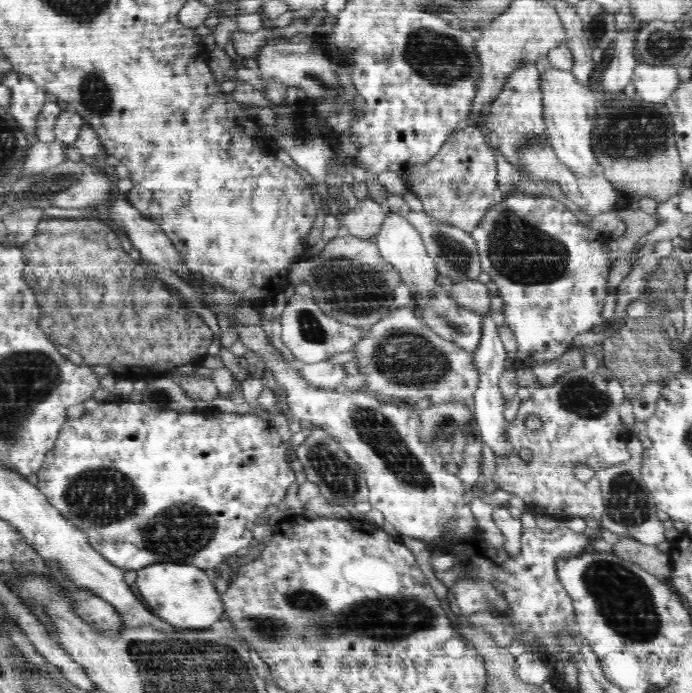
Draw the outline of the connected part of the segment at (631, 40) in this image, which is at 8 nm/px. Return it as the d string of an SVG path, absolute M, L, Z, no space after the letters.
M624 30L616 34L614 56L604 69L600 82L604 93L618 94L632 82L632 76L634 76L634 70L639 61L635 56L636 34L636 30Z

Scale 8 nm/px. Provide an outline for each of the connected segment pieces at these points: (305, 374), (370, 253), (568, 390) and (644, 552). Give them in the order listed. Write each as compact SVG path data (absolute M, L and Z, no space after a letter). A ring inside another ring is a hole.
M327 360L300 364L299 373L312 387L324 390L336 390L347 375L342 364L333 365Z
M344 231L328 241L321 253L292 264L288 275L295 282L307 282L315 301L325 300L334 308L356 316L370 312L386 316L394 309L395 288L402 283L401 274L382 258L376 243Z
M585 366L565 372L564 376L558 378L552 385L535 390L528 400L520 403L518 414L509 423L507 431L507 440L513 453L517 455L520 450L526 448L532 453L532 460L524 462L513 455L496 459L493 481L500 489L520 496L534 515L558 518L561 522L576 516L600 521L605 512L605 504L599 478L594 475L588 481L582 482L576 478L574 468L578 464L586 464L596 474L630 460L631 455L627 446L634 432L628 432L620 419L620 406L624 400L625 393L621 382L614 378L603 378L596 371L590 372ZM531 414L538 415L542 419L543 428L539 431L528 430L525 426L525 420Z
M622 537L616 544L612 544L611 552L620 558L640 565L661 581L669 582L670 576L674 573L669 553L658 551L656 546L644 545L632 538Z

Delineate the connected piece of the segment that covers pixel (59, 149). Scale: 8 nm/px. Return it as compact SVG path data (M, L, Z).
M33 139L24 161L22 176L43 173L62 162L68 162L67 145L55 139L52 142L42 142Z

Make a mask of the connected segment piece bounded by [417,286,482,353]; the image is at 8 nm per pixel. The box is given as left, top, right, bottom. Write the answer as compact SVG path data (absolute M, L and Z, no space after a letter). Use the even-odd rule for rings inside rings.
M436 287L433 297L424 301L417 311L438 336L471 353L478 348L482 338L482 315L453 302L445 287Z

